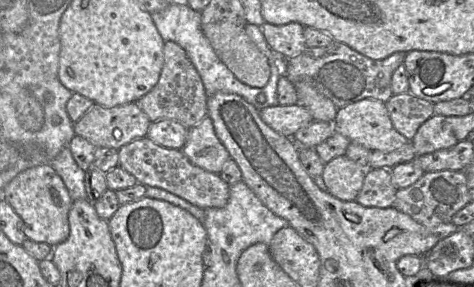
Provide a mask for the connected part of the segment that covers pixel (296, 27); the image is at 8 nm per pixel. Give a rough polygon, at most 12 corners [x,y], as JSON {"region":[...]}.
{"region":[[265,22],[270,48],[284,59],[307,48],[304,26]]}

